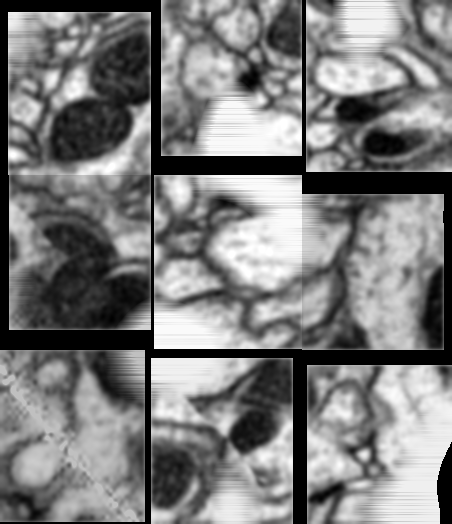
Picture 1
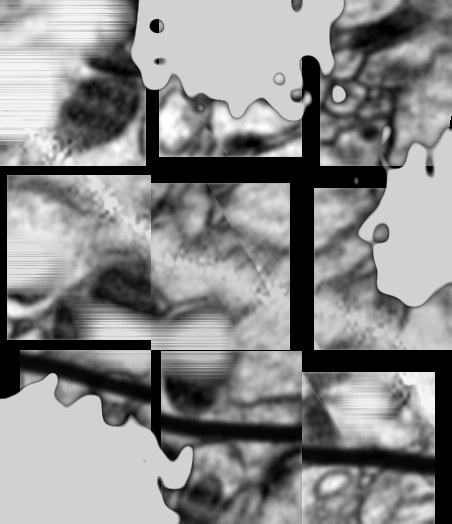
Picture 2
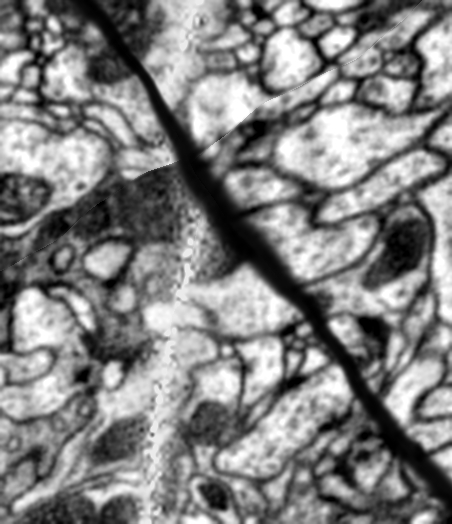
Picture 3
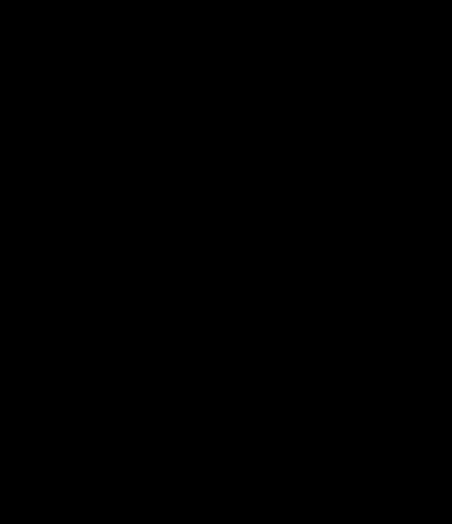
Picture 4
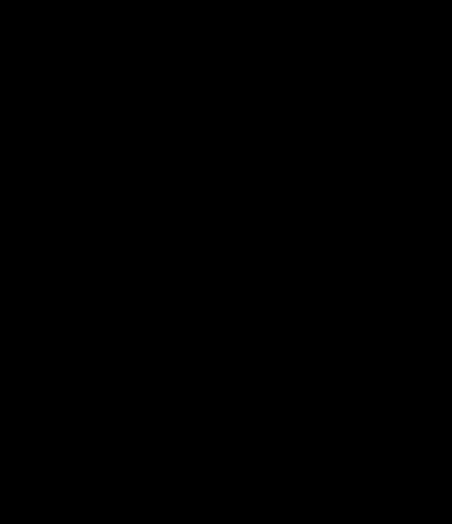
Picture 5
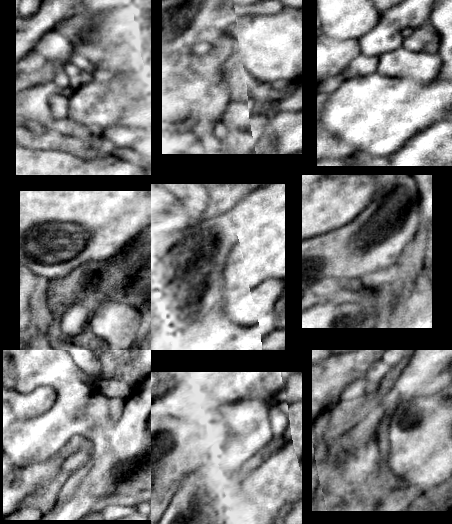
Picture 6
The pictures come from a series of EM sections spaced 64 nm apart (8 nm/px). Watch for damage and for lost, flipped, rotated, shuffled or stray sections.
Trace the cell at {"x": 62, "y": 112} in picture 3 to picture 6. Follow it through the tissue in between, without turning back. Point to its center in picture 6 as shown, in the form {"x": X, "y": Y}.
{"x": 103, "y": 145}

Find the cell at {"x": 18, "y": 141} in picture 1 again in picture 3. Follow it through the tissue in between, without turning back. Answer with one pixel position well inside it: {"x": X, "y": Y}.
{"x": 10, "y": 68}

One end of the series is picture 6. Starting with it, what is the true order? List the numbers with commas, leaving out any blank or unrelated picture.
6, 3, 2, 1

